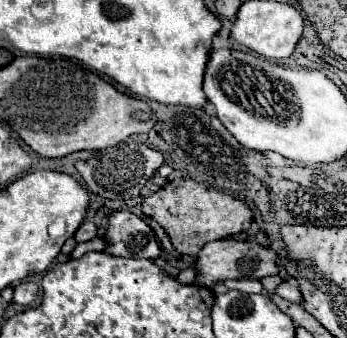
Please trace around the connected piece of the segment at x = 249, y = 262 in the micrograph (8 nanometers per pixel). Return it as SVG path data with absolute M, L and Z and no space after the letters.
M213 240L207 242L195 260L195 286L205 286L209 290L215 288L215 284L225 280L241 280L241 278L255 278L261 280L265 276L277 274L277 254L261 244L255 242L241 242L241 240Z

